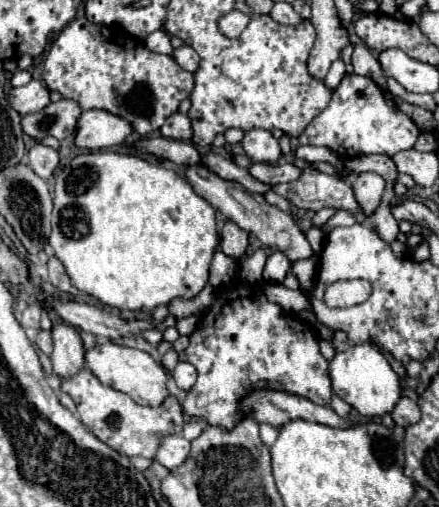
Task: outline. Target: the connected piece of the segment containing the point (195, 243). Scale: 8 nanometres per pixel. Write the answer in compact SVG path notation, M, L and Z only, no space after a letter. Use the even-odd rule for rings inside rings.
M87 152L87 154L79 154L71 160L69 166L65 166L57 178L55 178L55 190L53 190L55 198L53 198L53 218L51 218L51 226L53 232L49 236L49 244L55 250L55 256L63 262L71 282L81 290L87 292L89 296L97 298L99 302L117 308L117 310L151 310L157 308L161 304L169 304L173 298L193 298L197 296L203 286L207 284L207 276L209 276L209 264L211 258L215 254L215 248L219 246L219 234L217 234L217 224L215 224L215 208L199 198L191 184L179 176L173 170L167 170L163 166L157 164L149 164L143 158L131 156L131 154L117 154L117 152Z

